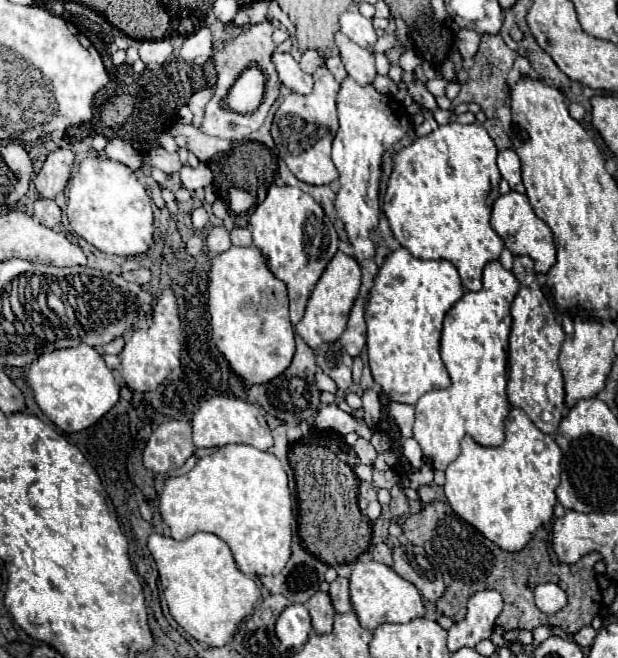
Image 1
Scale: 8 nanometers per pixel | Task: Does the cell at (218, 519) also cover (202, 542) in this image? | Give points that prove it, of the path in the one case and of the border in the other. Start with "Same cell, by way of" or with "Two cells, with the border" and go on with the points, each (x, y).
Two cells, with the border (168, 533), (177, 541), (187, 540), (198, 532), (216, 534), (230, 547), (237, 567), (246, 576), (255, 578)

